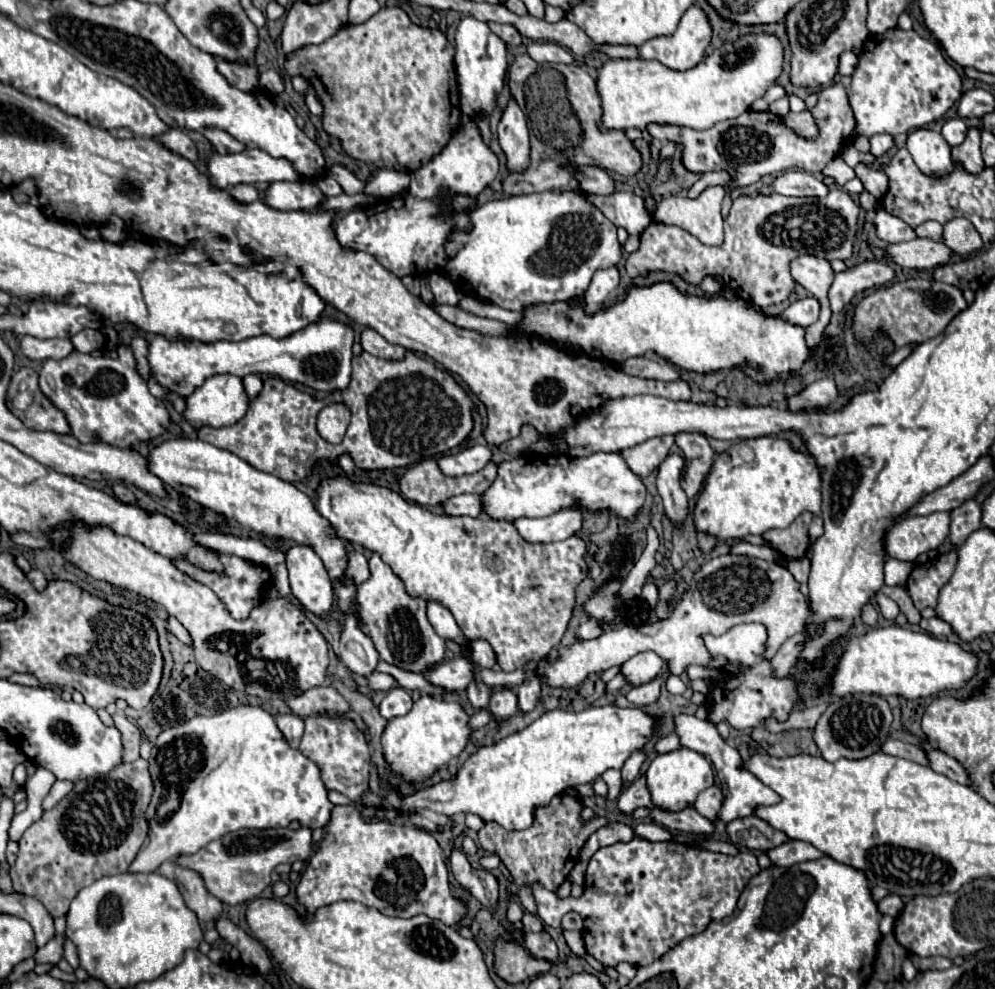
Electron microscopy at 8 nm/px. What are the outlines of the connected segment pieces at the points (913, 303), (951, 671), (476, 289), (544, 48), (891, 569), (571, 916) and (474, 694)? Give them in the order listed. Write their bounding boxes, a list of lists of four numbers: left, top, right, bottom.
[[853,283,967,347],[833,625,979,699],[447,191,623,311],[527,43,583,67],[885,559,913,585],[561,913,583,931],[467,681,489,709]]

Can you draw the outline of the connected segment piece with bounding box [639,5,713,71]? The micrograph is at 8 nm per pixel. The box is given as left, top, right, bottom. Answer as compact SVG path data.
M691 5L681 17L681 23L673 35L649 39L649 43L639 47L639 53L643 59L657 59L671 69L685 71L703 59L705 49L711 43L711 31L713 29L705 11Z

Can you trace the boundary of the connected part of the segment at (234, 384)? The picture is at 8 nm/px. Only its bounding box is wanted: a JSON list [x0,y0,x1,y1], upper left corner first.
[183,375,249,429]

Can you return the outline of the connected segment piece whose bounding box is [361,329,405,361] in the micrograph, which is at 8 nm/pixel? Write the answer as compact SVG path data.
M365 329L361 333L361 347L363 351L375 355L375 357L381 357L381 359L403 359L405 355L405 349L401 345L393 345L389 341L385 341L377 331L373 329Z

